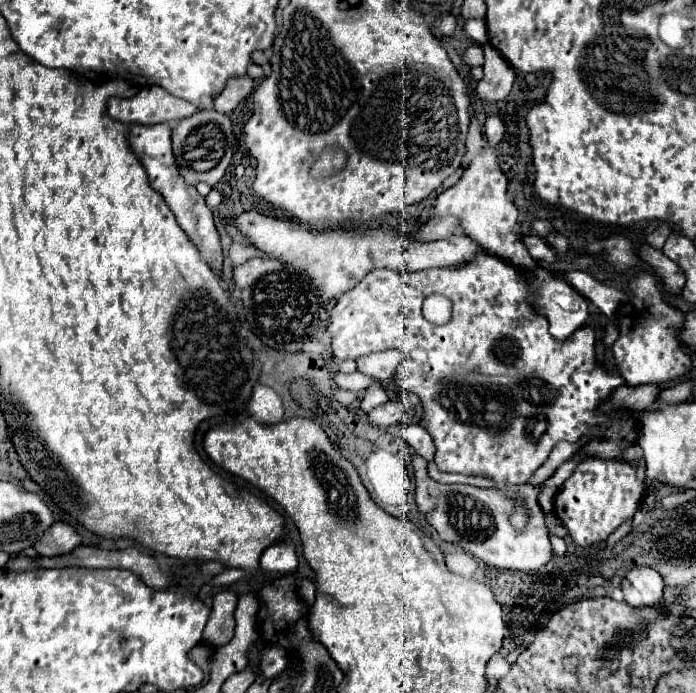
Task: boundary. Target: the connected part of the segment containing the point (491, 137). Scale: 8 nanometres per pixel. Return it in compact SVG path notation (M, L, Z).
M488 117L486 119L486 125L484 125L484 133L488 135L488 141L490 145L496 145L502 135L504 135L504 123L500 117Z

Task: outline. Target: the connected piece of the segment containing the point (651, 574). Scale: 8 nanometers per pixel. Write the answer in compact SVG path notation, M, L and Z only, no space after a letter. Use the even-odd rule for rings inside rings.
M650 567L632 569L622 581L626 603L632 607L656 607L664 599L664 579Z

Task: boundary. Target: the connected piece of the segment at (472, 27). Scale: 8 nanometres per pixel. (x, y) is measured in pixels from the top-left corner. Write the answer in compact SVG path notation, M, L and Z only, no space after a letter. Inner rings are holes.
M477 19L477 21L467 22L466 33L468 33L468 37L472 37L474 41L478 41L480 45L488 42L488 30L485 20Z

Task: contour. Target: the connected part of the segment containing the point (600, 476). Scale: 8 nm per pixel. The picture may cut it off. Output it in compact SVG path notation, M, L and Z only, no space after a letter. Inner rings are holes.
M590 457L584 459L574 473L564 481L564 487L558 491L556 495L556 517L562 521L562 525L568 529L570 539L576 547L590 551L596 549L602 541L608 539L608 535L612 535L624 521L630 521L636 511L642 505L644 499L644 481L640 481L636 477L636 467L628 461L620 461L620 459L600 459L600 457Z

